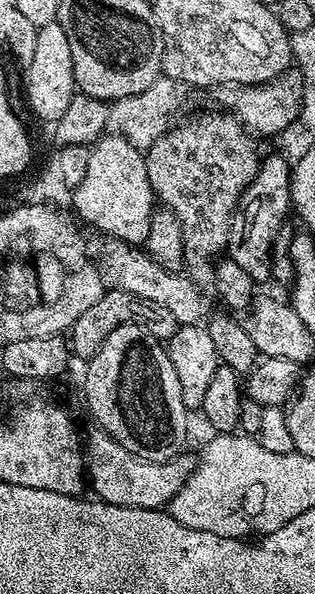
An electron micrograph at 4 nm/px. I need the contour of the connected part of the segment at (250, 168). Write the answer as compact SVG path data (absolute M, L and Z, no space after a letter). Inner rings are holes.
M213 110L190 120L189 123L182 124L181 127L173 126L153 141L152 147L146 151L144 157L153 196L159 202L161 199L164 202L161 204L172 211L174 217L181 223L186 274L199 285L213 282L214 260L227 248L232 214L236 211L242 193L254 181L262 162L262 154L260 155L259 149L256 148L257 136L234 114Z

